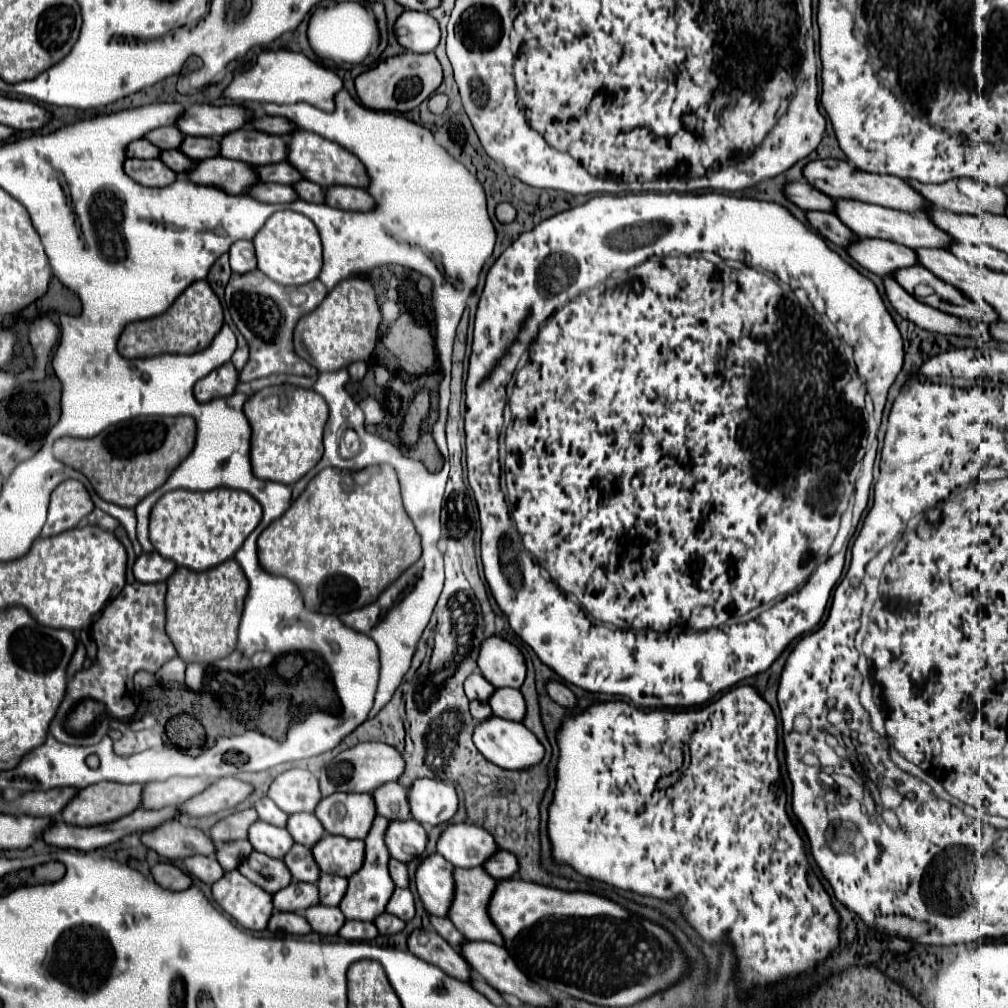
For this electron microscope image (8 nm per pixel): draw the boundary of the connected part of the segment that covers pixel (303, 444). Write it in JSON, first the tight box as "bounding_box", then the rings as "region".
{"bounding_box":[243,384,329,484],"region":[[[291,384],[269,386],[249,396],[243,412],[251,424],[251,466],[261,480],[295,484],[323,456],[323,426],[329,418],[327,402],[315,392]]]}

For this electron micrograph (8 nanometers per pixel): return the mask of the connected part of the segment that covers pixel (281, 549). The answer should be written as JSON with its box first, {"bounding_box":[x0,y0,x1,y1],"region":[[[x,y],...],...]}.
{"bounding_box":[257,464,421,614],"region":[[[389,464],[367,466],[363,470],[321,470],[289,510],[271,522],[257,538],[259,564],[265,572],[289,578],[301,592],[309,610],[321,614],[345,614],[363,608],[421,556],[419,534],[401,504],[397,474]]]}

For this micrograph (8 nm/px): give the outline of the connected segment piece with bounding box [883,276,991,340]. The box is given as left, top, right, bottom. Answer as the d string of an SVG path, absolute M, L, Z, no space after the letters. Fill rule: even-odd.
M883 278L883 286L885 286L885 294L891 302L891 306L907 320L915 322L917 326L925 328L925 330L933 330L939 334L961 334L961 336L981 336L983 340L989 340L989 332L987 332L987 324L979 324L977 328L961 322L961 318L957 316L949 316L941 310L935 310L923 302L919 302L917 298L913 298L909 292L905 292L893 278Z

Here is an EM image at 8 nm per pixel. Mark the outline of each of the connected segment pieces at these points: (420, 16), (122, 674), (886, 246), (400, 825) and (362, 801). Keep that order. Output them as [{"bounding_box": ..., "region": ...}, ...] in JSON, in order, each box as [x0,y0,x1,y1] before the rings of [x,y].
[{"bounding_box":[397,10,439,54],"region":[[[405,10],[397,18],[397,26],[405,28],[405,34],[397,36],[397,42],[407,48],[409,52],[425,54],[433,52],[439,44],[439,22],[429,16],[429,12],[417,12],[417,10]]]},{"bounding_box":[51,582,175,746],"region":[[[165,582],[155,584],[127,584],[121,594],[107,604],[101,618],[93,624],[91,632],[97,642],[97,658],[89,668],[83,668],[75,674],[75,678],[67,684],[65,698],[57,708],[55,718],[51,720],[51,734],[63,744],[81,744],[91,746],[101,738],[95,734],[89,736],[71,736],[65,728],[67,712],[81,702],[83,698],[97,700],[105,704],[107,712],[113,718],[131,718],[135,714],[133,704],[133,674],[137,670],[157,672],[171,656],[175,656],[175,648],[165,634]]]},{"bounding_box":[845,238,917,276],"region":[[[857,238],[845,248],[847,254],[873,274],[885,276],[897,268],[917,264],[917,256],[907,246],[881,238]]]},{"bounding_box":[385,820,427,862],"region":[[[391,820],[385,832],[385,844],[389,854],[399,862],[409,862],[419,856],[427,844],[425,828],[413,820]]]},{"bounding_box":[315,792,375,840],"region":[[[337,792],[321,798],[315,816],[323,824],[325,832],[363,840],[375,818],[375,806],[371,794]]]}]

